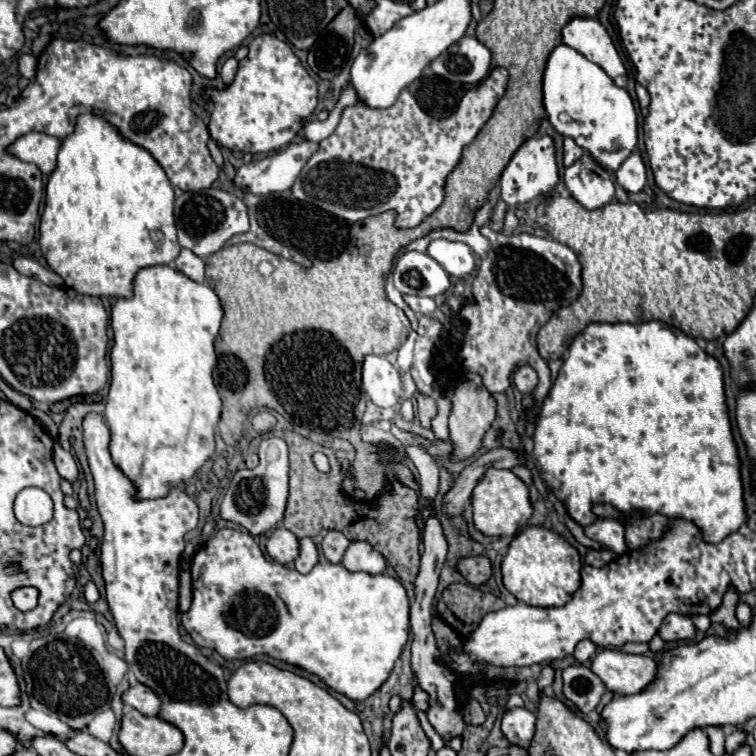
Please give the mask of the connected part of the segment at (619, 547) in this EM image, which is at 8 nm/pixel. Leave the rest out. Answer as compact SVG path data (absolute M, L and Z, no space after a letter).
M596 519L594 523L584 527L584 533L590 539L610 547L618 555L628 551L626 545L624 545L624 525L620 521L616 521L616 519Z

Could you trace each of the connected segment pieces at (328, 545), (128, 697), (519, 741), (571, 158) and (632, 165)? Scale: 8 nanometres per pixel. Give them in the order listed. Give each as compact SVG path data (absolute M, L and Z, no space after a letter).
M326 531L324 533L322 551L330 563L340 563L348 545L350 545L350 541L340 531Z
M136 683L134 687L130 687L122 699L126 705L138 709L144 715L158 715L162 707L162 699L142 683Z
M524 707L506 711L502 717L502 733L510 745L518 745L528 751L534 737L534 721L536 715Z
M566 137L566 139L564 139L564 165L566 165L566 167L572 165L572 163L574 163L576 159L580 159L582 155L584 155L584 149L578 147L574 139Z
M634 149L632 155L620 165L620 169L616 171L616 181L628 193L642 191L642 187L646 185L646 167L644 167L644 161L638 149Z

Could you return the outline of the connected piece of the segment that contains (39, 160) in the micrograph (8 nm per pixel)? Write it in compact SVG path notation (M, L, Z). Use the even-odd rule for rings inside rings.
M26 133L8 145L8 153L20 161L38 165L44 175L50 175L56 169L60 143L60 139L46 133Z

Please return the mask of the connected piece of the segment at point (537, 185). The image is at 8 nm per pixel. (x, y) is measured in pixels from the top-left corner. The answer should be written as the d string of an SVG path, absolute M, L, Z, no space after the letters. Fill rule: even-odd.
M550 135L526 139L518 151L508 161L506 169L500 175L500 197L506 205L524 205L538 195L546 195L558 183L558 165L556 165L556 145Z

